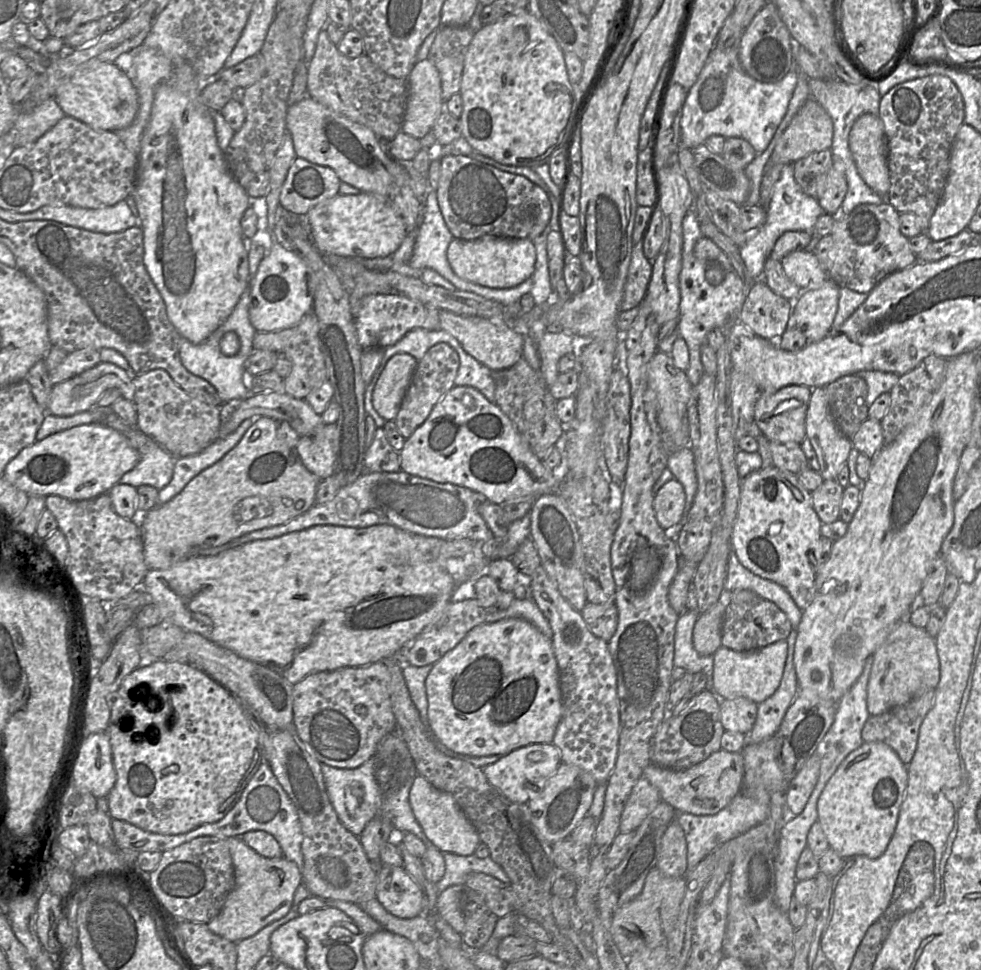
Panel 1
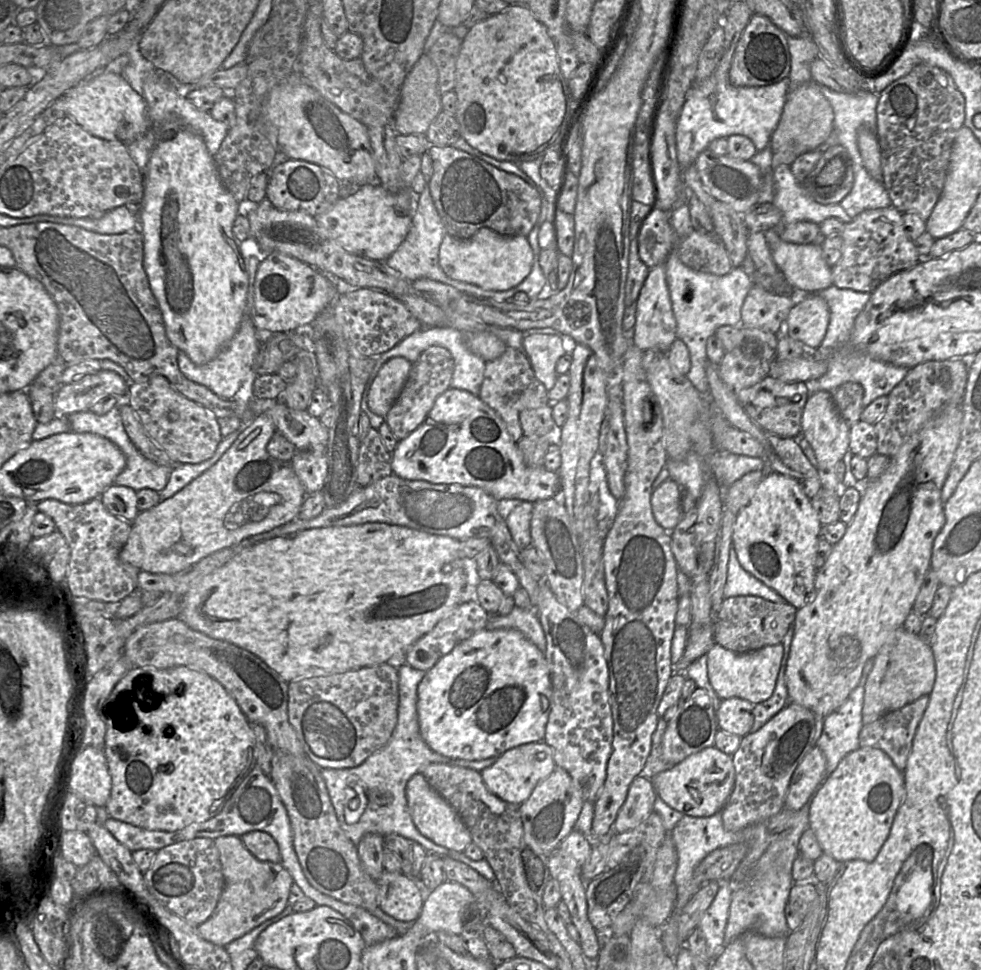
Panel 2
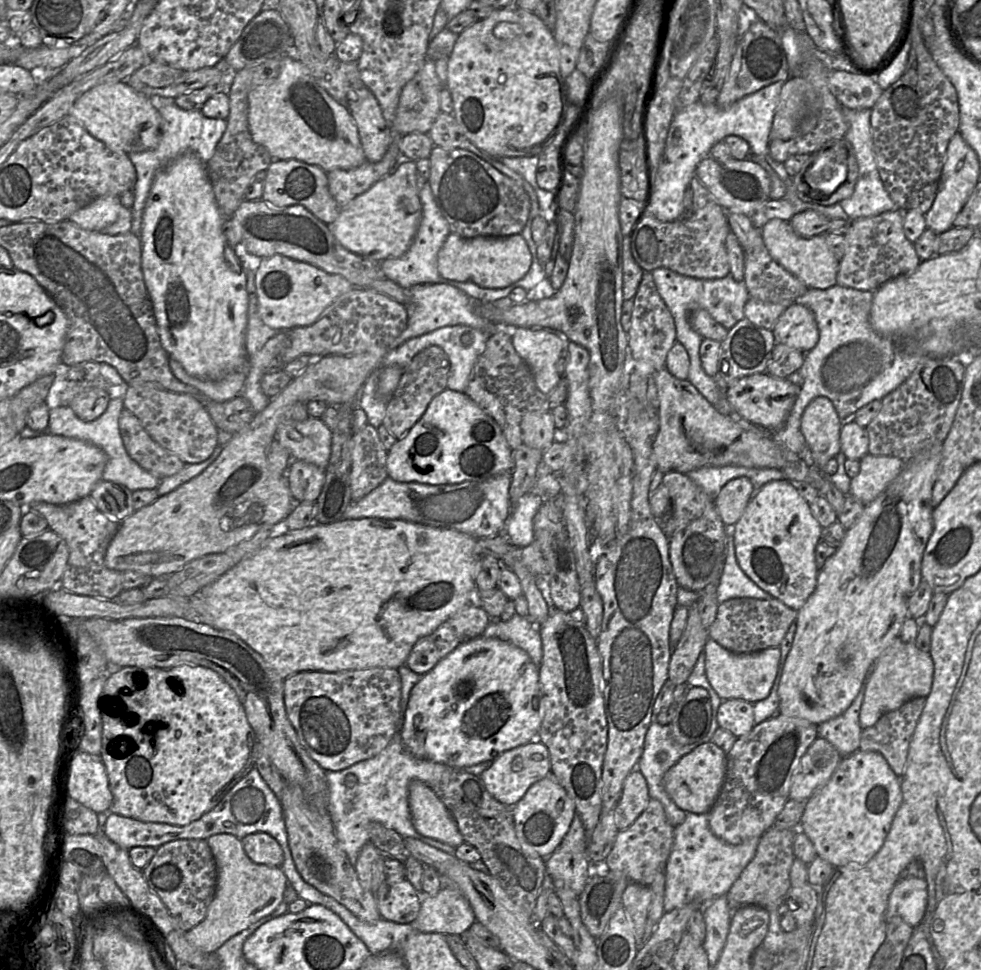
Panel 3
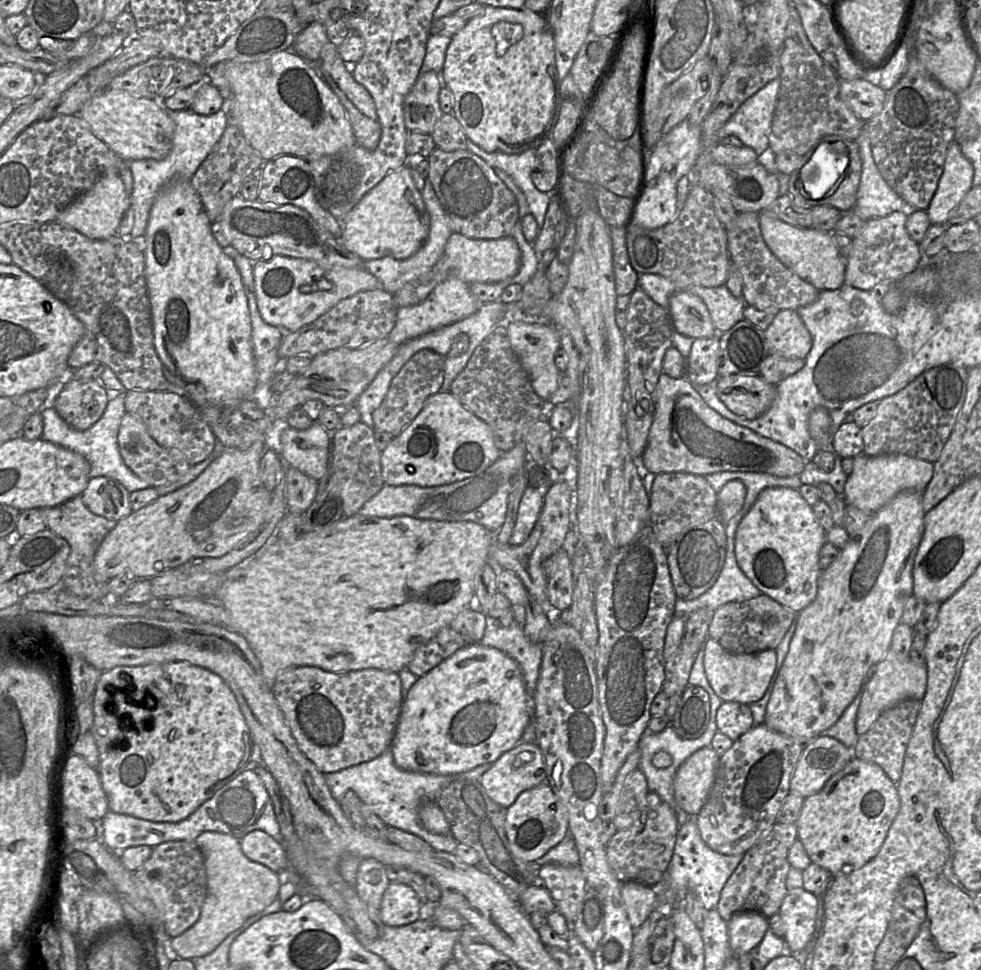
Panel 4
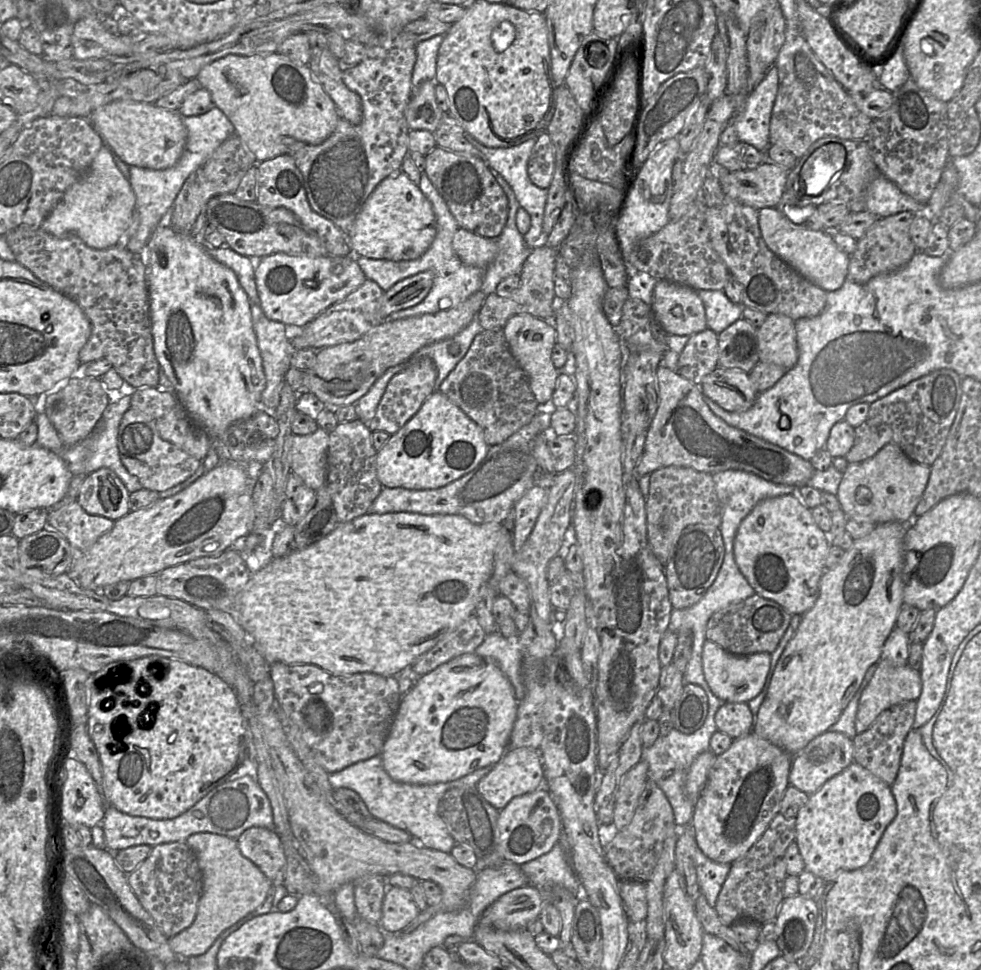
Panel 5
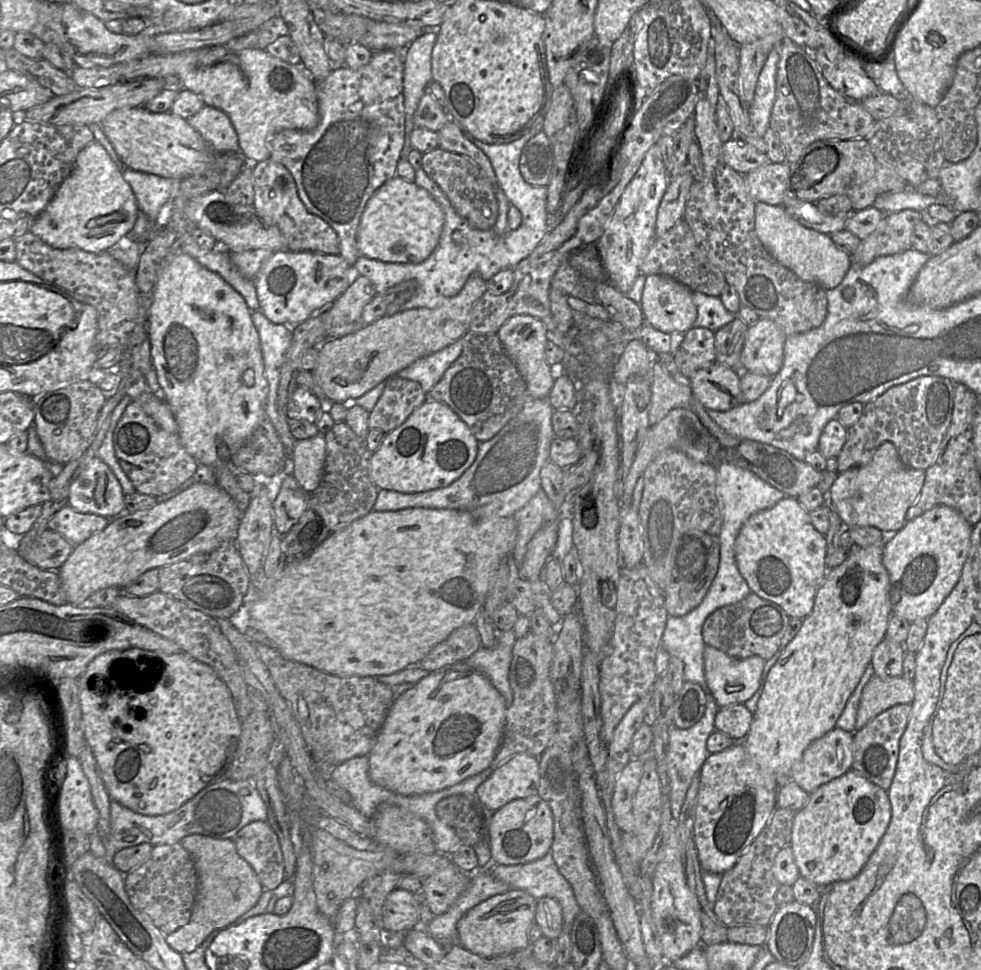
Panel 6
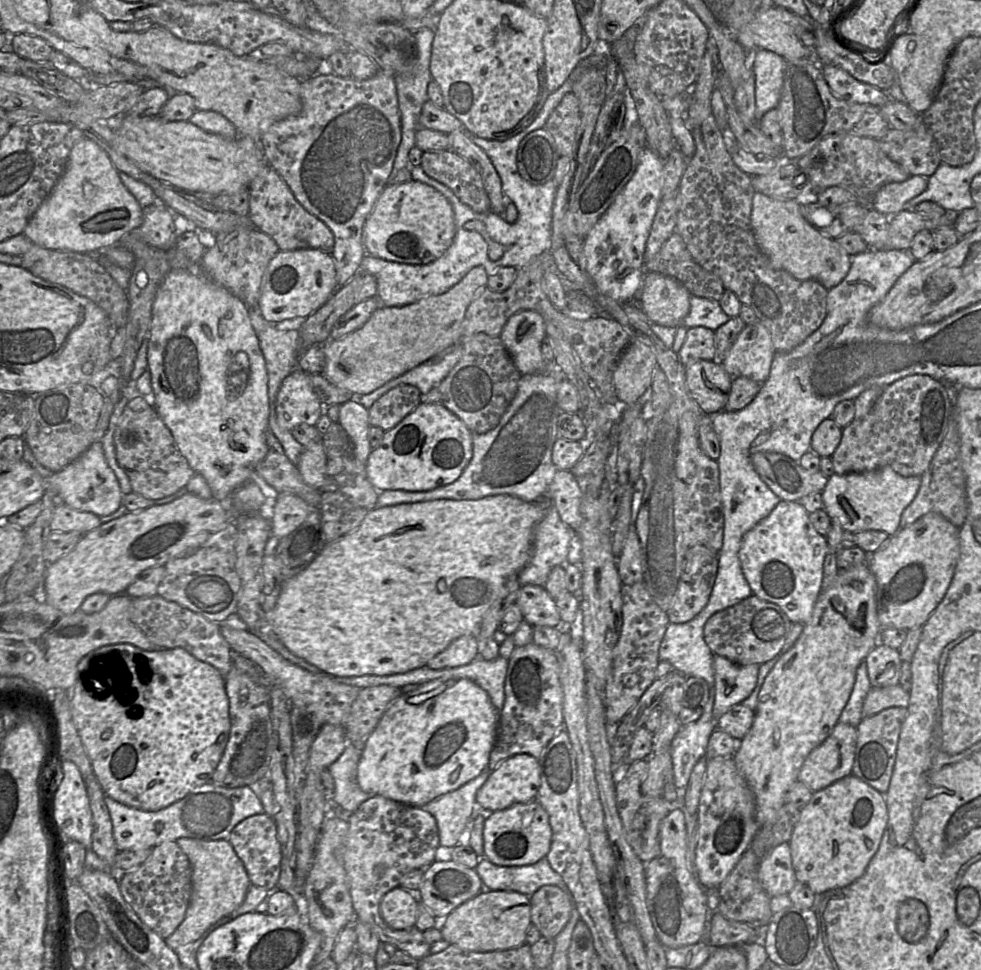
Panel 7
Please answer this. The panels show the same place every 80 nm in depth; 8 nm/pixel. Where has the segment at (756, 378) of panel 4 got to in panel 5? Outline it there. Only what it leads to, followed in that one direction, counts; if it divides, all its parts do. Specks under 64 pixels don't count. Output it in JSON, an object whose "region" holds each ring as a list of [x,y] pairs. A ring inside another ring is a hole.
{"region":[[[720,366],[704,377],[699,388],[704,397],[728,412],[749,409],[759,396],[749,373]]]}

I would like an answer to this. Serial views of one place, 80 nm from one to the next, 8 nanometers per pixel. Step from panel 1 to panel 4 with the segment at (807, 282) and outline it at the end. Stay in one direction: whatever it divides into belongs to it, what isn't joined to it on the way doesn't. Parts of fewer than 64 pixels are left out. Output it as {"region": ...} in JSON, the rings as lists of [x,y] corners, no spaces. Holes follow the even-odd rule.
{"region":[[[770,211],[759,213],[763,239],[771,252],[800,278],[819,291],[836,290],[845,282],[846,257],[837,249],[832,232],[802,228],[786,223]]]}

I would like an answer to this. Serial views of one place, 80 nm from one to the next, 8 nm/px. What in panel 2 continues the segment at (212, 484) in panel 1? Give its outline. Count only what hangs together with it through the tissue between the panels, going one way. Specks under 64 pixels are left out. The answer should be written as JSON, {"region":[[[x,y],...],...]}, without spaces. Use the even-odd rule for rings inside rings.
{"region":[[[268,414],[258,415],[213,466],[172,497],[139,512],[131,522],[131,532],[119,553],[119,559],[140,571],[174,574],[212,553],[297,518],[307,494],[291,462],[275,459],[267,452],[267,445],[276,430],[275,423]]]}

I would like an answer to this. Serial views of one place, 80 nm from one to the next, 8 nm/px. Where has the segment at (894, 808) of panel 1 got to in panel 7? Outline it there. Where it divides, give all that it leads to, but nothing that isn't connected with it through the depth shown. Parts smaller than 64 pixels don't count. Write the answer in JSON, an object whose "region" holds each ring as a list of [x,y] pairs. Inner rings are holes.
{"region":[[[850,774],[838,781],[835,781],[826,788],[814,792],[810,801],[801,809],[799,819],[793,828],[791,839],[788,842],[791,851],[792,866],[795,871],[797,882],[806,884],[815,894],[823,893],[834,888],[845,887],[859,879],[866,871],[870,861],[876,854],[884,831],[888,823],[888,810],[883,794],[866,784],[853,774]]]}

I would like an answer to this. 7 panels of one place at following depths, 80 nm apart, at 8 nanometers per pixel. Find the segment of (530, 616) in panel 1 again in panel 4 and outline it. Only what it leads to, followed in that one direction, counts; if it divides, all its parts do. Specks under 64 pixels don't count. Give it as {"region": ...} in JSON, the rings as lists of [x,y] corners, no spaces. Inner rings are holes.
{"region":[[[515,621],[508,627],[486,627],[479,643],[513,658],[521,668],[528,696],[533,696],[542,662],[542,644],[532,642]]]}

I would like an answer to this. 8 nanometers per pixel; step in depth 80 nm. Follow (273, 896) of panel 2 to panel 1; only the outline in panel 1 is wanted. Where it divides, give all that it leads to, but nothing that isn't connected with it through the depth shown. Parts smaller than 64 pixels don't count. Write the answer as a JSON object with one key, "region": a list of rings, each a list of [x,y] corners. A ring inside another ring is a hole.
{"region":[[[229,837],[226,842],[233,863],[234,884],[218,915],[206,925],[214,934],[237,943],[290,911],[295,891],[303,882],[303,875],[293,861],[283,856],[266,858],[250,848],[241,837]]]}

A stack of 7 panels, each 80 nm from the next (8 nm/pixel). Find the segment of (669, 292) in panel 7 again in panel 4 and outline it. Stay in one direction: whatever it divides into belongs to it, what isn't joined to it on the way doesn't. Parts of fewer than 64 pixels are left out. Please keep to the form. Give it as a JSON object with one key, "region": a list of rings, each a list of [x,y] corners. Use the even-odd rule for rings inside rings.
{"region":[[[680,290],[671,295],[668,313],[674,331],[692,339],[718,336],[709,311],[696,295]]]}

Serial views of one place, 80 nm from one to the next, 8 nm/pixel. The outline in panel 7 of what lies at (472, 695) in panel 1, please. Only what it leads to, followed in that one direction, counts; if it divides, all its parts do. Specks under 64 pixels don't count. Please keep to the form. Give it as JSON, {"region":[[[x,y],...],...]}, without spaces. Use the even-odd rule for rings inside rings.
{"region":[[[435,679],[420,684],[416,690],[401,693],[360,746],[359,787],[371,796],[381,795],[415,807],[422,807],[434,798],[458,789],[486,768],[497,736],[499,713],[487,692],[468,679]]]}

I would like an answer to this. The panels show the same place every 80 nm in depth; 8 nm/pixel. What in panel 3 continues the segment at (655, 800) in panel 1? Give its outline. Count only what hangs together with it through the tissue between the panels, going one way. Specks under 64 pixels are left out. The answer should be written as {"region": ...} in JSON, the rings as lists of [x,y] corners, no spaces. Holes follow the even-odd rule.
{"region":[[[635,768],[625,779],[621,798],[615,807],[615,822],[619,831],[634,823],[647,808],[650,798],[646,779]]]}

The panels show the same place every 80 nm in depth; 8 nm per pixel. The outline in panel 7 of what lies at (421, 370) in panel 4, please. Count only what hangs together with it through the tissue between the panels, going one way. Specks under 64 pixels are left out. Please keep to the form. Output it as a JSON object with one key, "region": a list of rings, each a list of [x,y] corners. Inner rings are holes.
{"region":[[[408,384],[390,389],[369,409],[370,425],[391,430],[419,406],[421,395],[417,387]]]}

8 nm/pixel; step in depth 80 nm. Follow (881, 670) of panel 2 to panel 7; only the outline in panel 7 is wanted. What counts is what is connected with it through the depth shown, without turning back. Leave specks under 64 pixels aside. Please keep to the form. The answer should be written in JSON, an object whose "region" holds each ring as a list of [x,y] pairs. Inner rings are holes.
{"region":[[[899,684],[876,688],[871,687],[862,707],[862,718],[867,718],[890,707],[905,707],[909,705],[910,693]]]}

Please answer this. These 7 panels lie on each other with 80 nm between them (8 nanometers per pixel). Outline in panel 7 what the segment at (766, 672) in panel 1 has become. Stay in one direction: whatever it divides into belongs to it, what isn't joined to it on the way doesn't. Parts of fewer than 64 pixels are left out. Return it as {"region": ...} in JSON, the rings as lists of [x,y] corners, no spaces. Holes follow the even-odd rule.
{"region":[[[713,655],[715,720],[750,696],[757,684],[759,666],[741,666],[722,656]]]}

